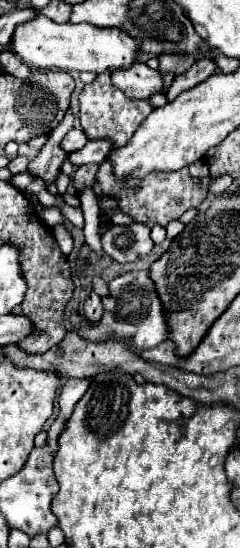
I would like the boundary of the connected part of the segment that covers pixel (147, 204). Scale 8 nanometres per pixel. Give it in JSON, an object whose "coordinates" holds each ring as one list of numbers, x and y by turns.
{"coordinates":[[102,162,100,170,98,170,96,192,104,194,104,196,108,194,108,196,120,200,122,212,146,226,154,226,154,224,166,226,170,220,180,218,188,208,196,208,208,194,208,190,200,188,198,180,188,174,188,168,178,170,178,172,156,172,156,174,146,176,144,180,130,180,122,186,114,180,114,174,112,174,112,168,108,162]]}

